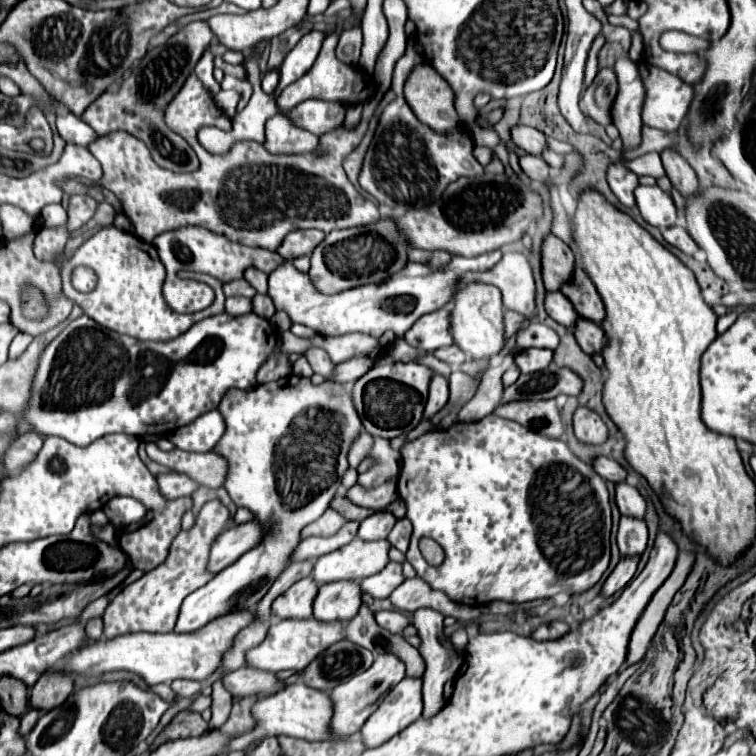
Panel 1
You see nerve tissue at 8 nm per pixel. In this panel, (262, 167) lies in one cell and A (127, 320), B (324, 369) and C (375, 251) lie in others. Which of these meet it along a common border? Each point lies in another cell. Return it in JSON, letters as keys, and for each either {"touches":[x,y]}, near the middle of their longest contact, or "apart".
{"A":{"touches":[140,238]},"B":"apart","C":{"touches":[353,226]}}

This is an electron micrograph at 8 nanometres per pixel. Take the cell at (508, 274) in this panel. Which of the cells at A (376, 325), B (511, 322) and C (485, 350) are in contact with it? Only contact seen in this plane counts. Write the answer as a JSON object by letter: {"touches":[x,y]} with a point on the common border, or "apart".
{"A":{"touches":[495,263]},"B":{"touches":[516,312]},"C":{"touches":[500,294]}}

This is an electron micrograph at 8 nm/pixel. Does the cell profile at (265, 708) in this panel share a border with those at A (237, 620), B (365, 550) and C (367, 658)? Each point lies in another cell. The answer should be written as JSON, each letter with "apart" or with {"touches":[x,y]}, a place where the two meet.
{"A":"apart","B":"apart","C":{"touches":[313,688]}}

